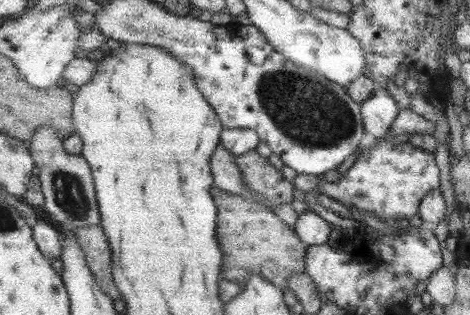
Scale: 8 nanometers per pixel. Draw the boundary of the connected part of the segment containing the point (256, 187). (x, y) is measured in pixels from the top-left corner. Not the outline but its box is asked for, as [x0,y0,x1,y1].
[236,149,294,205]

